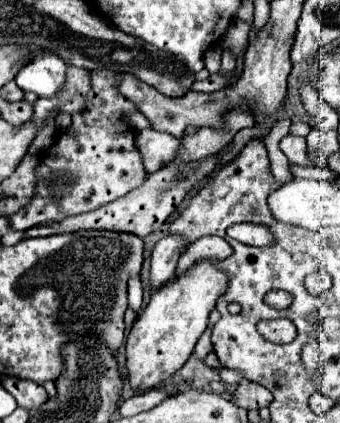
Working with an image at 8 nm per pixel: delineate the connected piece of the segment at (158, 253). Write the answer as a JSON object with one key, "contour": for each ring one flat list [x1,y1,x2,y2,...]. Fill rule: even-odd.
{"contour":[[165,236,155,244,151,254,151,276,149,276,153,290,161,288,163,284,167,284,167,280,173,278,177,260,183,252,185,246,177,236]]}

